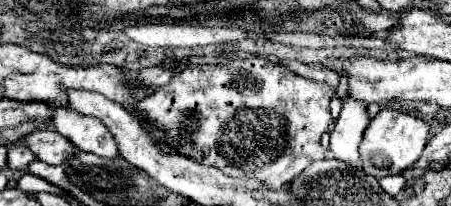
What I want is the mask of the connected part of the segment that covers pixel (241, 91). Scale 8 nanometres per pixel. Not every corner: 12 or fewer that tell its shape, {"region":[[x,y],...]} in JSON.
{"region":[[265,58],[187,66],[139,110],[273,190],[325,158],[331,86]]}

